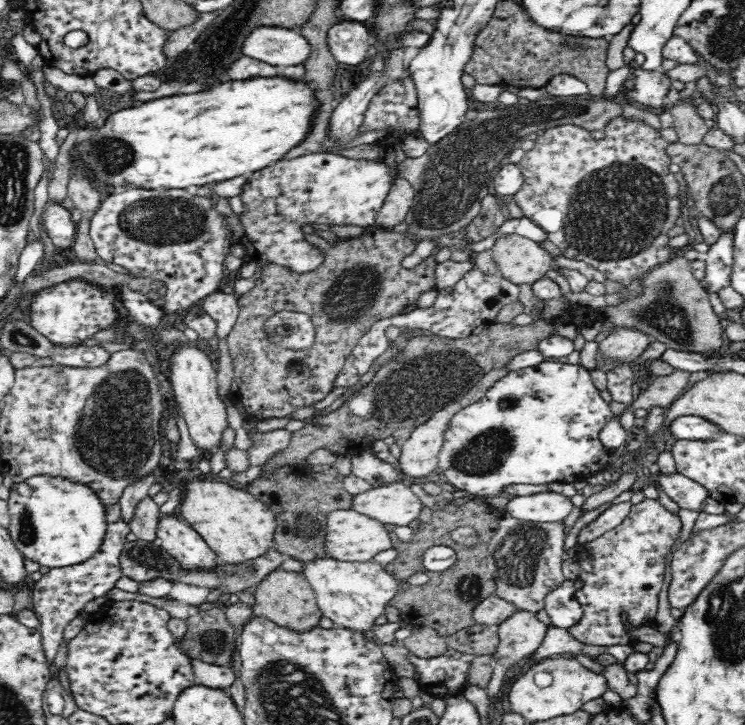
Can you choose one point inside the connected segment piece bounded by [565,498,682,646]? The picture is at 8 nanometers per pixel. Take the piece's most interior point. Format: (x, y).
(623, 571)

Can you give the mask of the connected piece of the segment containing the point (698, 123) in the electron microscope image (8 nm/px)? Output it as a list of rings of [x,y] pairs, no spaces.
[[[696,99],[685,101],[681,106],[669,110],[672,114],[673,128],[678,142],[686,146],[696,146],[704,142],[704,136],[709,131],[704,119],[696,111]]]

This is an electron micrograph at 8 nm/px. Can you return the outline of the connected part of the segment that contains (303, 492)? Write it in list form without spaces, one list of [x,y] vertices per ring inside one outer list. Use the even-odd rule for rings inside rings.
[[[338,456],[336,461],[329,466],[323,466],[323,469],[318,470],[317,473],[300,468],[300,465],[282,465],[274,467],[269,473],[263,472],[259,477],[246,484],[246,490],[273,511],[276,524],[273,542],[284,557],[292,556],[301,562],[327,557],[325,556],[327,514],[333,510],[350,508],[352,495],[343,488],[343,478],[346,478],[346,475],[351,472],[351,458]]]

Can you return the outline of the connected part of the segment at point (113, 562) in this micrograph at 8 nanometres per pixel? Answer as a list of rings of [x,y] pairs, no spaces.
[[[120,517],[115,522],[107,523],[106,536],[100,546],[100,550],[84,562],[74,566],[63,566],[60,568],[49,568],[38,580],[31,583],[31,607],[37,614],[40,621],[39,631],[42,635],[42,647],[46,651],[48,663],[54,666],[56,650],[62,642],[62,630],[76,616],[82,614],[86,602],[105,596],[123,576],[119,567],[119,556],[123,546],[128,541],[128,534],[131,533],[129,522]]]

